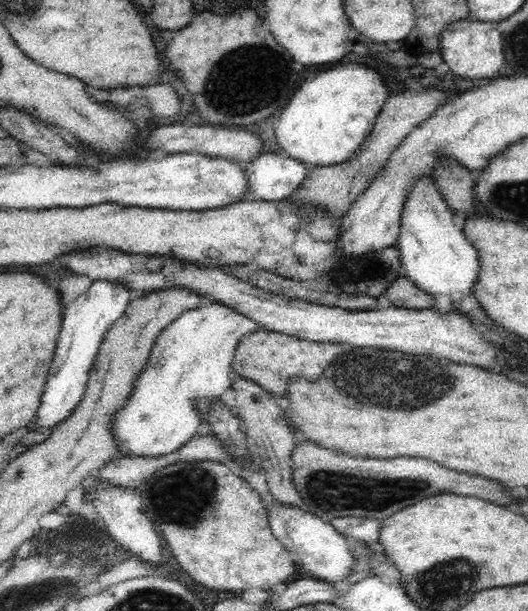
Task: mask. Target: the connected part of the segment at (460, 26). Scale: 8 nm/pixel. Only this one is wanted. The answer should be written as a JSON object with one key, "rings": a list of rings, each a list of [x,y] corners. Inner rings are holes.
{"rings":[[[463,19],[448,24],[440,40],[438,51],[441,52],[443,61],[448,64],[449,71],[470,79],[486,79],[494,77],[504,63],[502,51],[503,37],[497,28],[496,21],[474,21]]]}

